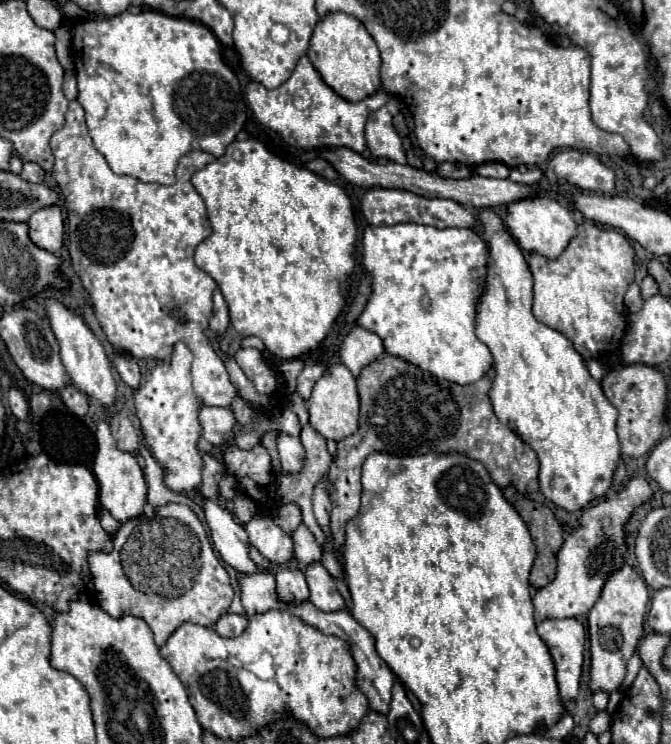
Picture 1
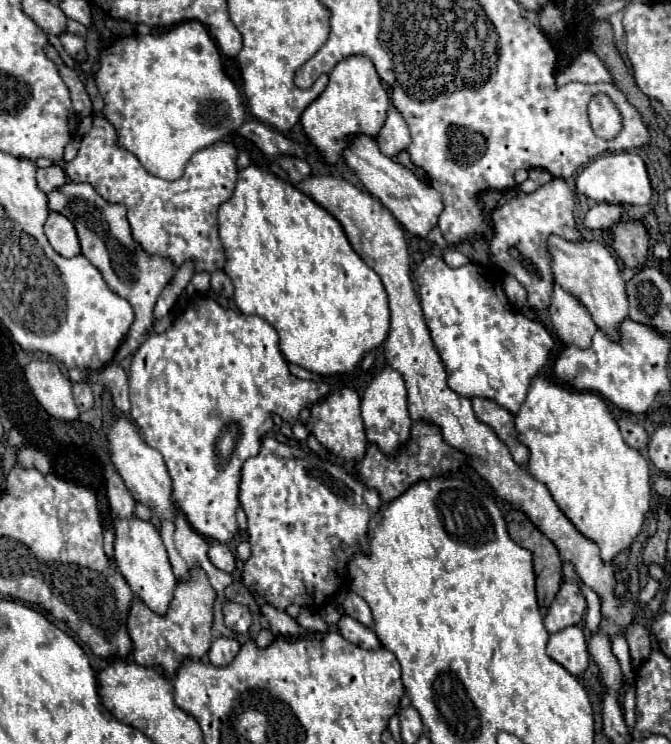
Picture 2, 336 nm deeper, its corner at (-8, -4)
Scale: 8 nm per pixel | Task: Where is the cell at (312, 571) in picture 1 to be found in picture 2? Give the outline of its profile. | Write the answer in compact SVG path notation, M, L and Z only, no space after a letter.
M342 614L338 620L338 632L352 644L366 648L366 650L374 650L380 646L376 634L372 632L372 628L364 626L362 622L356 622L352 616Z

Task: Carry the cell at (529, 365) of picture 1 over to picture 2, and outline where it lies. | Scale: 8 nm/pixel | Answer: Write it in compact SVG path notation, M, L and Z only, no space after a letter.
M538 374L530 382L526 400L516 414L516 436L530 450L530 474L550 490L568 520L598 544L604 562L614 560L620 550L634 542L650 508L650 468L644 456L622 440L618 424L602 396L596 392L576 392L554 382L548 374Z

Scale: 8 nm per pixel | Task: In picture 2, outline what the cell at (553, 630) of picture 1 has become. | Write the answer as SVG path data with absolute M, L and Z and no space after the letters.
M568 626L560 632L550 634L546 654L558 664L562 664L572 676L580 676L590 660L584 634L576 626Z

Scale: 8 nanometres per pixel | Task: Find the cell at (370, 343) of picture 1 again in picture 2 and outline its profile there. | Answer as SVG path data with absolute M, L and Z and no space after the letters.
M390 366L380 370L372 378L372 382L366 386L364 396L362 396L362 418L364 418L364 426L366 426L366 436L370 442L378 444L380 450L386 452L388 456L394 454L398 450L398 446L408 438L412 418L408 414L406 396L408 396L408 392L406 392L402 376Z

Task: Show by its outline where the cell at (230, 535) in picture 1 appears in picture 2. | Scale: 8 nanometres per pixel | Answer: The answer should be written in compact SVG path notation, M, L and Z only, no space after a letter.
M200 296L194 298L186 310L172 322L172 326L162 332L162 334L154 334L150 336L140 348L138 352L132 356L132 366L130 366L130 420L140 428L140 434L144 438L144 442L152 448L156 448L166 462L166 468L170 472L172 478L172 498L178 504L178 508L182 510L182 514L186 516L186 520L190 522L190 526L200 532L204 538L212 538L218 540L222 544L230 542L236 534L238 534L238 522L236 522L236 508L238 508L238 484L240 484L240 468L244 464L244 460L252 458L258 454L260 448L260 438L272 430L272 416L270 414L280 414L280 418L284 418L290 426L294 426L298 422L298 412L306 406L312 406L314 402L318 402L320 398L324 398L328 394L328 384L324 382L314 382L314 380L298 380L296 376L290 374L288 370L288 362L284 360L280 348L278 348L278 334L276 330L264 322L258 316L246 316L228 308L222 308L212 296Z

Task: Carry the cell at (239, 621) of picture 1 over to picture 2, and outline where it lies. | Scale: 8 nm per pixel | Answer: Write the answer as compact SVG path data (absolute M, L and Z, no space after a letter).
M216 636L210 652L208 652L208 660L216 666L226 666L234 660L234 656L238 654L240 644L234 638L226 638L226 636Z

